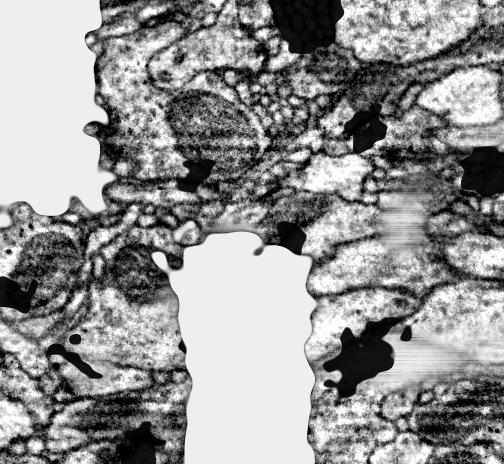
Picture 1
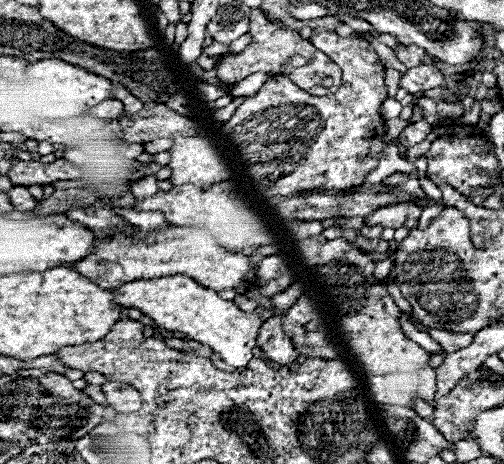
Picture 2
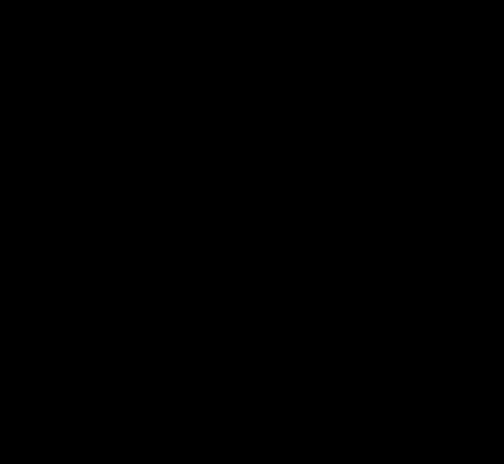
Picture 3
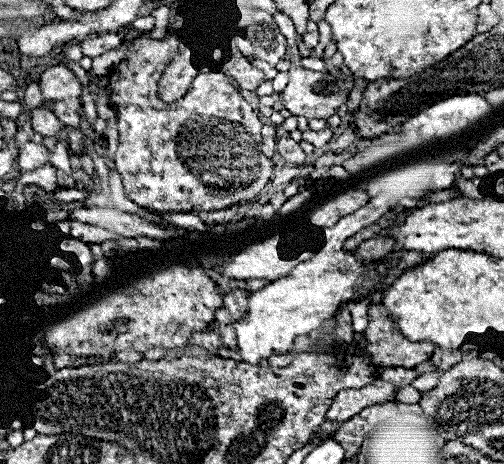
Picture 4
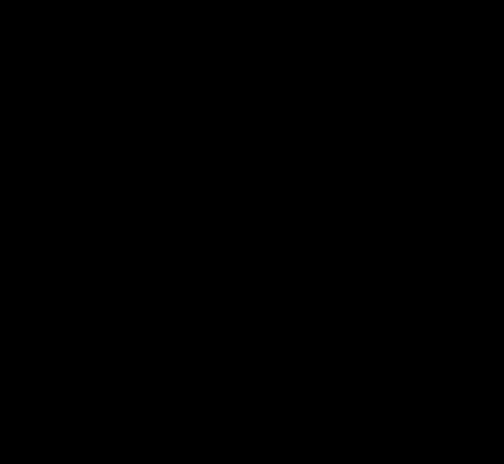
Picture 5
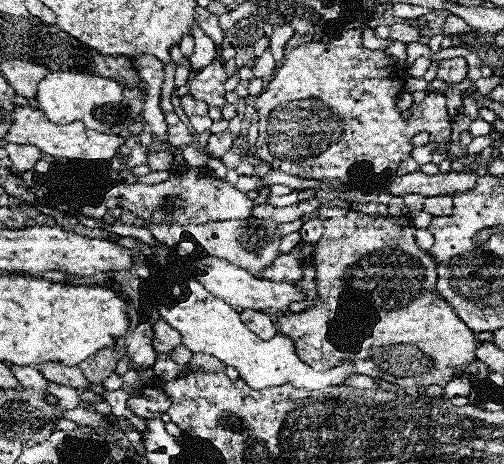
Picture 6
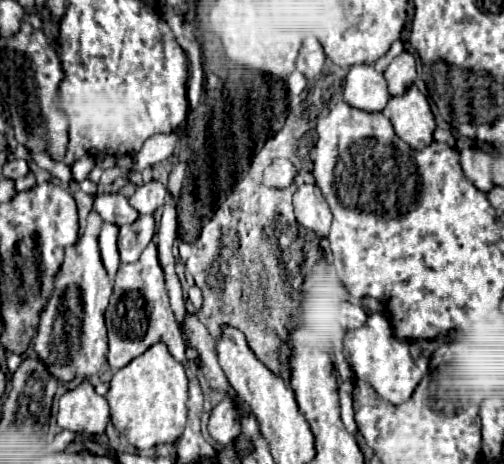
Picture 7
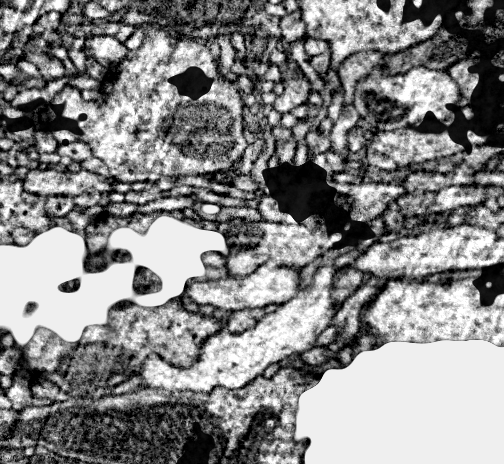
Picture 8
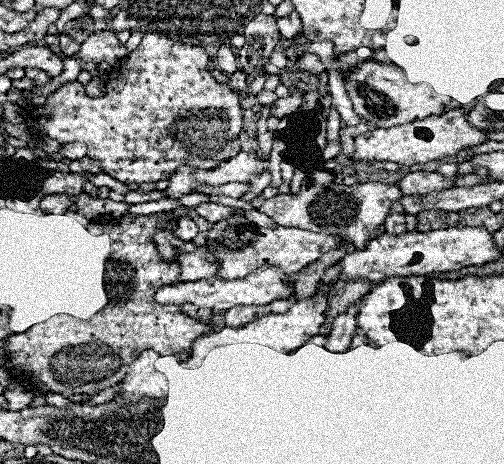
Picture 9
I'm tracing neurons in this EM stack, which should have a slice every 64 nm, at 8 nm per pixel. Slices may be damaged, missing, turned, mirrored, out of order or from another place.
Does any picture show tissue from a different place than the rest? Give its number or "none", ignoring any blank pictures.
7

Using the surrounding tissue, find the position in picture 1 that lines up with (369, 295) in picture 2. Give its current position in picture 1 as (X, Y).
(104, 280)

